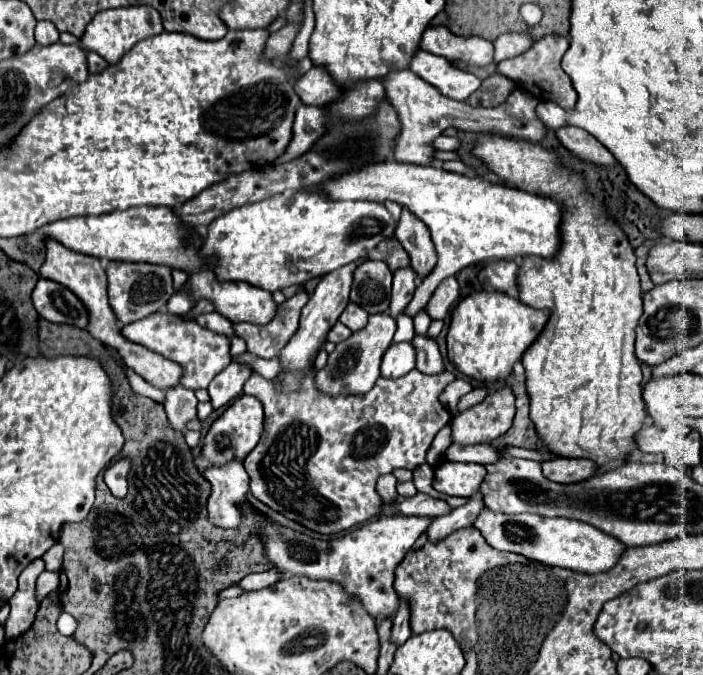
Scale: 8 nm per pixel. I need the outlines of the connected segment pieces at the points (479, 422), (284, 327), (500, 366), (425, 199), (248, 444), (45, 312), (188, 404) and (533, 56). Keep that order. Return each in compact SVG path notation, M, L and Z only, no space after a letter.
M509 389L489 393L483 403L451 419L451 437L459 445L491 443L501 437L515 417L515 397Z
M299 287L299 293L295 297L285 299L277 307L275 317L265 323L265 325L253 325L253 323L237 323L235 333L247 341L247 351L263 357L263 359L273 359L279 355L279 351L285 347L285 343L291 339L291 335L297 331L299 325L299 315L303 305L307 303L309 295Z
M479 291L461 299L451 315L447 333L449 361L467 377L477 381L499 381L513 373L513 365L521 361L525 351L541 335L547 323L547 311L527 307L497 291Z
M387 161L331 179L323 183L323 189L331 199L367 199L377 203L383 203L385 199L397 201L399 205L409 207L429 227L439 261L437 267L421 281L407 305L405 313L411 317L429 303L435 287L445 277L455 275L473 263L519 259L523 255L553 259L561 249L561 203L551 197L489 183L483 177L467 177L441 167Z
M241 395L239 399L235 399L229 409L225 409L211 425L211 429L207 431L205 439L203 439L203 449L201 449L201 459L207 461L207 467L213 465L225 465L233 459L245 459L257 445L259 437L263 433L263 405L259 399L249 397L249 395Z
M39 279L33 291L33 305L37 313L47 321L71 323L81 329L89 325L89 313L85 305L81 305L81 299L51 279Z
M177 385L173 389L167 389L165 409L169 425L175 431L183 431L189 421L197 419L197 397L193 391Z
M543 37L539 41L533 43L533 47L529 47L529 51L515 55L513 59L505 59L497 65L497 71L505 77L509 77L513 83L517 83L519 87L523 87L525 91L529 91L531 95L535 95L537 99L547 99L557 103L563 109L573 109L577 103L577 93L569 81L569 77L565 75L565 71L561 69L561 57L567 51L569 41L567 37Z

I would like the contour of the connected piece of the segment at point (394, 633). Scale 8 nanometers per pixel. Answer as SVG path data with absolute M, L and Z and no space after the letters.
M401 603L399 611L397 611L395 619L393 619L389 641L399 647L399 645L403 645L409 639L409 635L411 635L411 629L409 629L409 607L407 607L407 603Z

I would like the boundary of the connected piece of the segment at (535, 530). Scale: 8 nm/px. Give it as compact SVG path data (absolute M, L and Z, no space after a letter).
M483 511L475 527L485 535L487 543L499 551L513 551L531 561L539 561L549 567L563 567L585 575L595 575L609 571L617 565L619 557L625 551L623 543L617 543L613 535L605 535L597 531L593 525L585 525L581 521L565 519L565 517L541 517L533 513L519 513L519 515L503 515L493 511Z

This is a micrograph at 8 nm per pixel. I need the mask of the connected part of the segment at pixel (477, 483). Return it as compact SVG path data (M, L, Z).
M445 461L435 467L433 487L445 495L473 497L485 479L485 465L481 463L453 463Z

